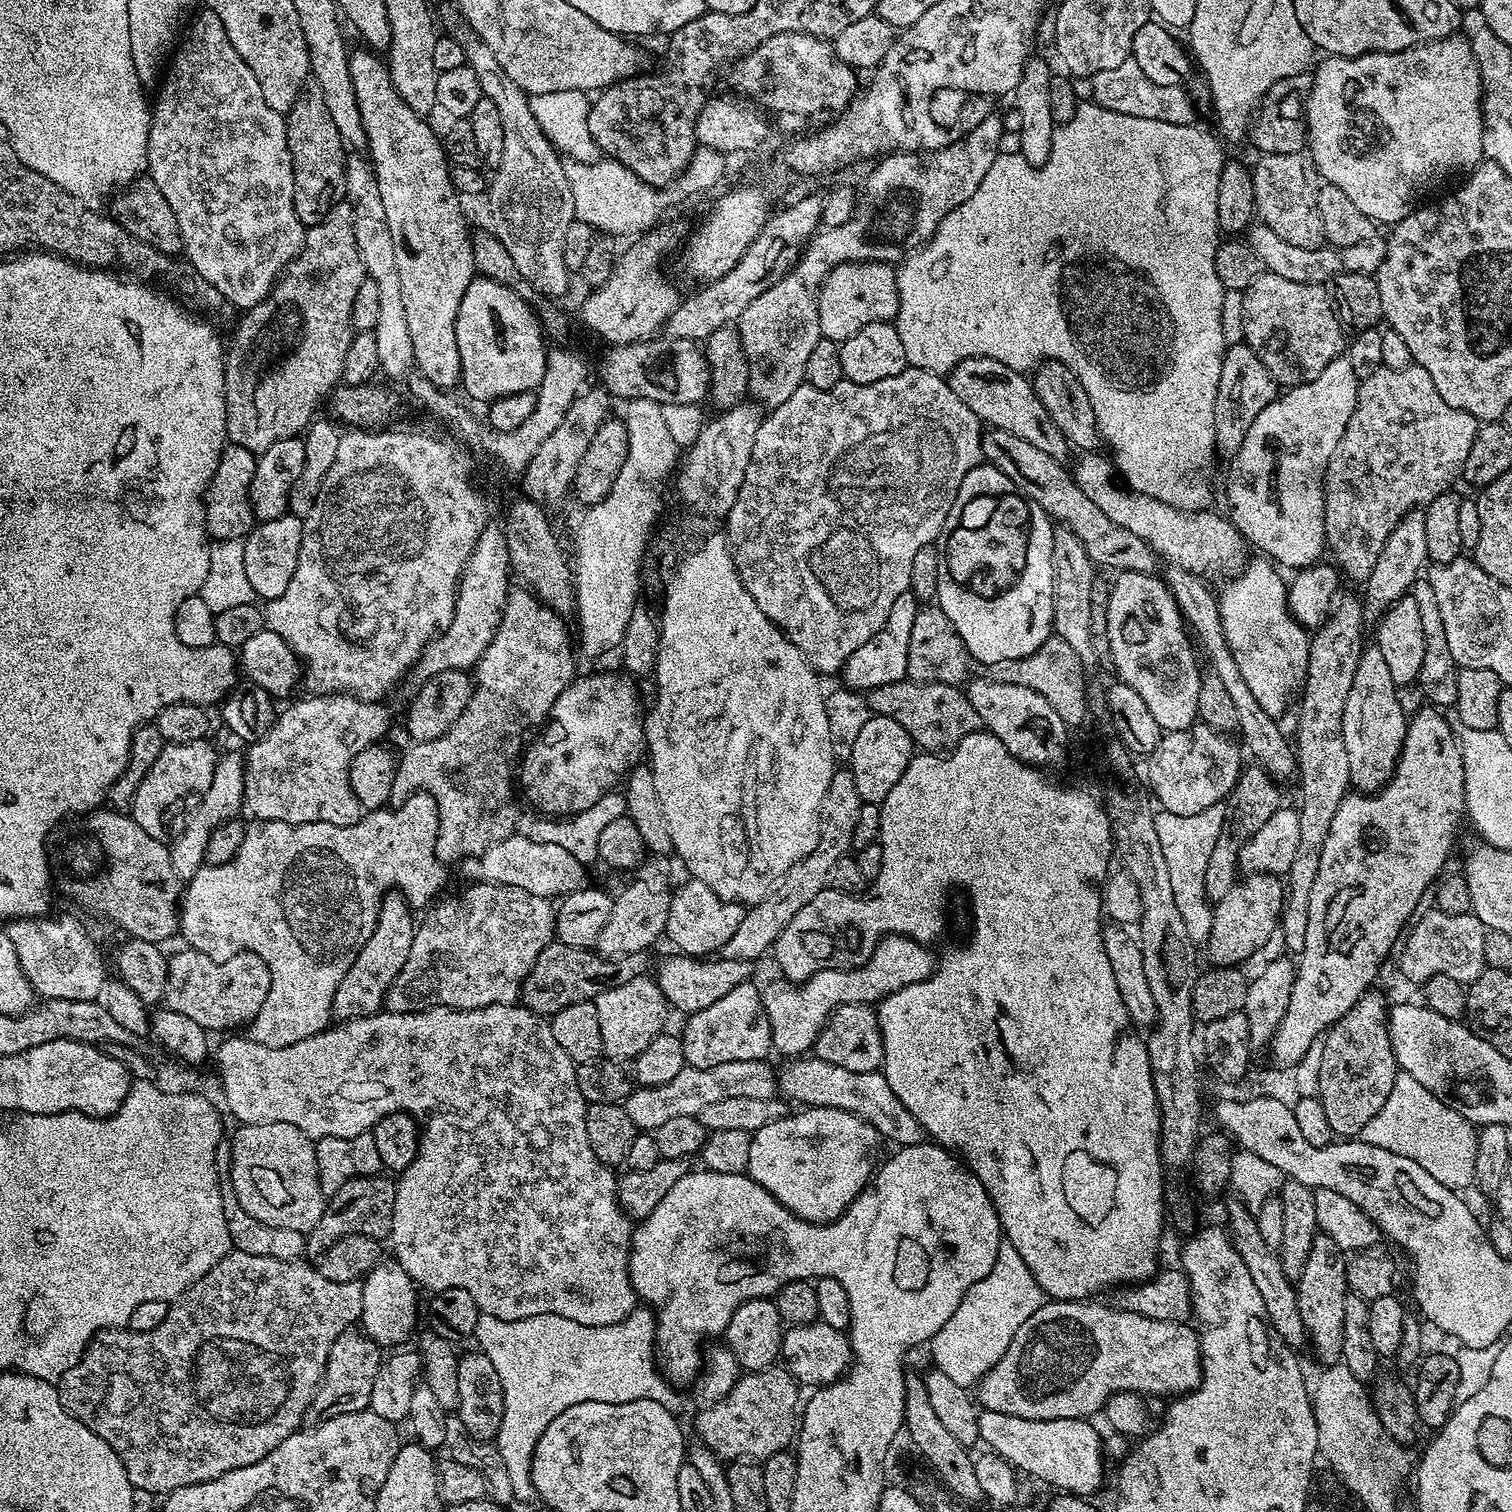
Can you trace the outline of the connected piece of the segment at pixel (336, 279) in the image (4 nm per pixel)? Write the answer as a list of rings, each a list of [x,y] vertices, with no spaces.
[[[347,206],[336,209],[332,215],[327,216],[322,222],[311,225],[303,233],[302,247],[299,255],[285,269],[284,275],[272,288],[267,299],[258,302],[258,306],[247,309],[244,316],[236,326],[236,333],[232,336],[232,344],[227,345],[224,358],[224,389],[226,390],[226,430],[228,440],[231,443],[242,446],[246,450],[257,454],[270,450],[274,442],[282,442],[291,436],[300,436],[313,420],[317,419],[320,407],[325,407],[326,401],[331,397],[334,389],[341,383],[344,375],[344,363],[346,362],[346,350],[350,350],[350,342],[354,335],[352,327],[352,311],[354,310],[354,298],[358,295],[358,286],[366,278],[362,254],[358,250],[358,238],[354,238],[354,222],[352,221],[352,210]]]

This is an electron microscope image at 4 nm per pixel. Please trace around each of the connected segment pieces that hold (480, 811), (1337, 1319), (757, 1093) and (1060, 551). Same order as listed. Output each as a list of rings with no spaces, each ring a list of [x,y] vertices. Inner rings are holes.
[[[520,586],[517,592],[516,589],[509,591],[502,622],[498,626],[498,630],[494,634],[490,646],[486,648],[482,654],[482,658],[477,662],[474,669],[472,697],[466,706],[466,710],[462,710],[462,718],[458,718],[458,722],[454,722],[454,726],[450,726],[450,730],[446,730],[446,734],[442,734],[442,738],[434,738],[434,742],[413,743],[411,745],[412,749],[400,756],[400,765],[394,778],[394,790],[390,790],[388,804],[394,808],[400,808],[406,802],[406,798],[410,798],[415,792],[429,792],[432,795],[436,803],[436,809],[438,810],[438,818],[440,819],[438,835],[436,835],[436,857],[438,859],[445,862],[451,862],[451,860],[463,862],[471,856],[481,856],[490,846],[494,846],[498,842],[510,838],[517,831],[516,792],[512,789],[512,780],[514,784],[514,777],[518,772],[518,761],[521,759],[522,753],[526,748],[524,735],[531,728],[533,730],[539,729],[551,717],[554,702],[558,702],[558,694],[562,694],[562,690],[566,690],[566,686],[570,686],[578,675],[578,669],[576,669],[577,653],[574,651],[574,636],[573,633],[572,636],[568,633],[568,628],[564,625],[564,620],[565,617],[561,613],[555,612],[552,608],[547,608],[537,596],[532,595],[527,587]]]
[[[1317,1234],[1314,1246],[1310,1246],[1310,1254],[1306,1258],[1306,1266],[1302,1266],[1302,1274],[1294,1284],[1298,1314],[1302,1314],[1302,1326],[1306,1333],[1307,1343],[1312,1344],[1321,1365],[1341,1363],[1342,1354],[1342,1318],[1348,1297],[1346,1282],[1346,1256],[1334,1242],[1334,1238]]]
[[[767,1059],[763,1060],[747,1060],[746,1062],[722,1062],[722,1066],[710,1066],[709,1068],[689,1068],[685,1066],[682,1070],[679,1070],[672,1081],[668,1081],[662,1085],[650,1085],[648,1087],[637,1087],[633,1090],[632,1093],[628,1096],[627,1100],[624,1101],[624,1109],[626,1114],[630,1114],[630,1120],[634,1122],[637,1126],[637,1129],[640,1130],[654,1130],[658,1126],[662,1126],[666,1121],[673,1118],[682,1118],[683,1116],[700,1116],[702,1110],[706,1110],[706,1106],[711,1106],[714,1102],[723,1102],[726,1098],[773,1098],[777,1095],[778,1092],[778,1072],[777,1069],[772,1069],[768,1065],[769,1061]]]
[[[1057,527],[1052,534],[1052,573],[1054,574],[1054,610],[1052,626],[1055,635],[1062,638],[1078,654],[1085,669],[1097,667],[1093,643],[1089,637],[1090,586],[1094,577],[1094,565],[1086,554],[1082,542],[1074,538],[1069,528]]]

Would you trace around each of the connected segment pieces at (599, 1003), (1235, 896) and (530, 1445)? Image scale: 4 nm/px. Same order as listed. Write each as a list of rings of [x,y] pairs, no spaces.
[[[647,975],[634,978],[623,986],[602,990],[594,1001],[598,1010],[598,1027],[602,1029],[604,1056],[617,1062],[632,1062],[642,1054],[650,1042],[665,1031],[670,1005],[655,979]]]
[[[1253,872],[1237,879],[1230,894],[1215,901],[1210,934],[1206,941],[1207,963],[1212,966],[1240,966],[1243,960],[1250,959],[1259,948],[1266,947],[1268,939],[1277,935],[1285,895],[1286,884],[1279,875]]]
[[[647,1306],[637,1307],[622,1322],[610,1326],[582,1326],[582,1322],[572,1322],[570,1318],[562,1318],[558,1314],[538,1314],[521,1320],[503,1320],[494,1318],[494,1314],[481,1312],[474,1337],[475,1347],[494,1362],[498,1370],[498,1378],[502,1378],[504,1391],[504,1410],[502,1426],[494,1441],[498,1454],[502,1454],[502,1462],[506,1462],[506,1472],[510,1474],[512,1497],[515,1501],[537,1499],[532,1481],[532,1455],[538,1440],[542,1438],[542,1430],[562,1414],[562,1410],[570,1410],[570,1406],[578,1406],[578,1402],[634,1402],[649,1400],[666,1406],[666,1410],[683,1413],[684,1400],[677,1389],[669,1384],[662,1375],[657,1361],[654,1359],[656,1343],[656,1318],[652,1309]]]

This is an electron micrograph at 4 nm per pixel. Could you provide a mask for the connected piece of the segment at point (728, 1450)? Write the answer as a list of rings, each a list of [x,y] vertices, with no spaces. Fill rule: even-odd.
[[[783,1366],[741,1375],[730,1394],[711,1401],[697,1414],[699,1443],[725,1462],[763,1462],[770,1454],[785,1451],[798,1436],[799,1391],[796,1380]]]

